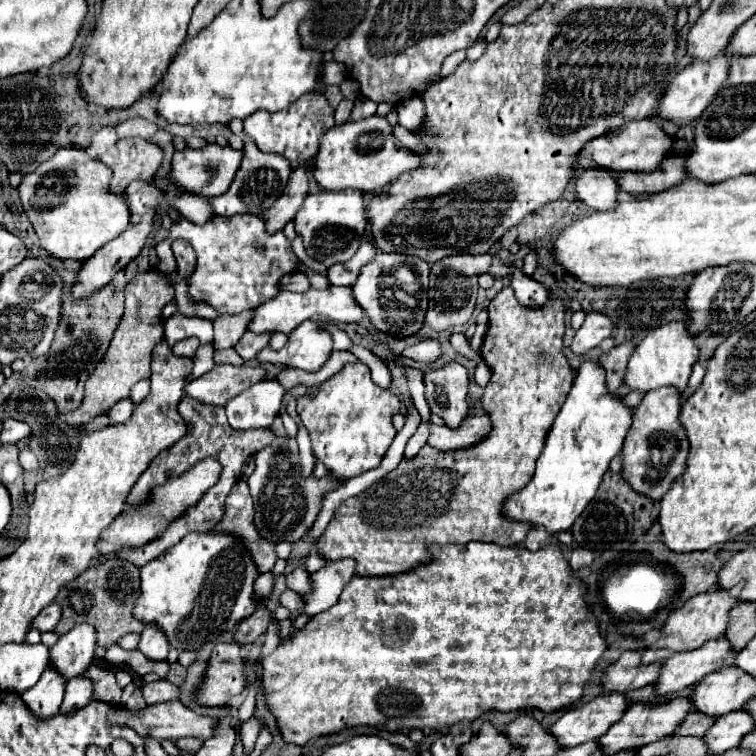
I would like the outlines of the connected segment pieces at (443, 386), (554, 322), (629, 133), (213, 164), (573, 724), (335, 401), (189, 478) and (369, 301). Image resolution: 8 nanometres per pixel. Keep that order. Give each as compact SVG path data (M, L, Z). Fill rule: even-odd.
M447 363L425 373L425 399L431 411L445 419L449 427L459 427L467 417L469 373L461 363Z
M503 287L491 299L487 310L489 311L489 322L487 333L485 333L485 341L481 345L481 357L485 359L485 363L491 369L491 379L489 379L489 383L485 387L485 393L481 397L481 405L483 405L485 413L491 419L491 431L489 431L489 435L483 437L479 443L475 443L471 447L465 447L465 449L457 449L457 451L437 451L437 449L431 449L429 445L425 445L415 457L403 459L397 469L393 469L383 479L375 481L367 491L359 493L357 497L349 497L347 501L343 501L341 507L335 511L333 519L329 521L327 529L323 531L319 543L317 543L319 545L319 553L325 559L337 561L337 559L351 557L351 559L357 561L357 575L399 575L399 573L411 571L413 567L425 565L429 561L429 555L431 555L429 553L429 545L449 545L449 543L469 543L469 541L491 541L491 543L499 543L499 545L519 545L519 543L525 541L527 533L531 531L531 523L509 519L503 513L503 505L505 505L505 501L513 493L517 493L521 487L525 487L531 481L531 477L535 475L535 461L537 461L537 457L543 451L545 437L547 437L547 433L549 433L549 429L553 425L555 415L559 413L559 407L563 405L563 399L567 397L567 391L571 389L571 383L573 383L573 377L575 377L575 369L571 367L571 363L569 363L567 355L565 355L565 345L563 345L563 335L565 335L565 305L563 305L563 299L553 297L553 293L549 291L549 299L547 299L547 303L543 307L535 307L535 309L533 307L523 307L515 299L513 289L511 287Z
M653 119L645 121L627 121L615 131L609 131L601 137L595 137L583 149L583 155L593 159L599 167L607 167L613 171L655 171L661 161L673 151L675 137L667 135L661 125Z
M209 143L203 149L175 151L171 177L181 189L185 189L189 193L201 193L201 195L207 195L207 197L221 195L223 191L229 189L231 181L235 179L235 173L241 167L241 159L243 159L243 151L235 151L231 147L221 147L217 143Z
M605 693L589 703L571 707L549 731L563 747L575 747L601 737L627 711L627 697L623 693Z
M361 361L345 363L341 371L317 385L315 395L297 399L297 413L309 431L313 453L325 463L335 481L347 481L381 465L397 433L391 417L401 407L403 401L393 391L375 387L369 367Z
M203 459L191 471L187 471L185 475L181 475L179 479L173 479L173 481L167 481L167 485L155 487L153 495L151 495L151 501L145 507L123 511L115 519L115 523L101 535L101 539L99 539L101 557L115 555L119 551L119 547L139 547L143 543L149 543L157 535L161 535L163 527L171 519L175 519L175 515L181 515L183 509L187 509L189 505L195 505L197 499L201 499L203 491L207 491L207 487L211 487L211 485L217 483L219 471L221 471L221 467L219 467L217 459Z
M379 253L369 265L361 269L359 279L353 285L353 295L359 305L367 311L371 325L377 331L393 333L393 335L413 335L423 327L425 311L427 311L427 285L429 285L429 263L419 257L409 257L401 253ZM401 267L409 267L413 273L413 281L401 281L397 271Z

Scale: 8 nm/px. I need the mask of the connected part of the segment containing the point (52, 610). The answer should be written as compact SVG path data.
M51 603L39 613L33 627L37 627L39 631L53 631L59 621L61 621L61 607L59 603Z

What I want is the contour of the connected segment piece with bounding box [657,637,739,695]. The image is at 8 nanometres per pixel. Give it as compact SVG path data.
M727 637L711 639L703 647L693 651L673 653L661 667L661 677L657 681L657 695L667 695L681 691L689 685L699 683L709 673L723 667L733 667L739 651L733 649Z

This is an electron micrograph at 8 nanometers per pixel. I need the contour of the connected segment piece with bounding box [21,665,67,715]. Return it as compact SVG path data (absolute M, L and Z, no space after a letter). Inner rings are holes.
M49 665L43 671L39 683L31 687L31 691L25 691L21 697L27 699L27 707L31 707L35 715L55 715L65 695L65 683L65 677L53 665Z

